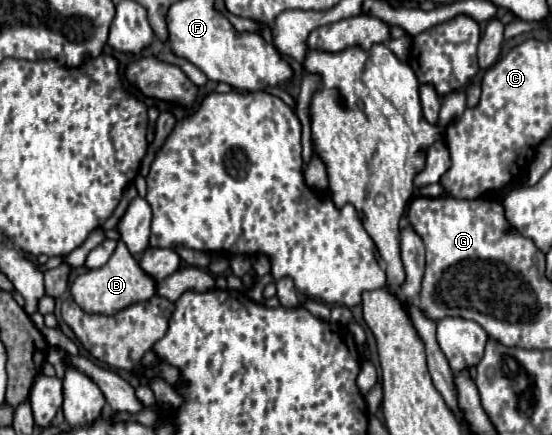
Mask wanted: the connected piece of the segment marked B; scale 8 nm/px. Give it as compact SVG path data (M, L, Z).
M118 242L118 248L112 254L112 258L108 260L108 264L104 264L102 268L96 268L96 270L86 270L84 274L80 274L72 282L70 292L82 310L96 312L96 314L112 314L112 312L118 312L118 310L134 304L134 302L152 298L156 292L156 282L152 276L146 276L146 272L142 272L140 264L128 252L126 244Z

